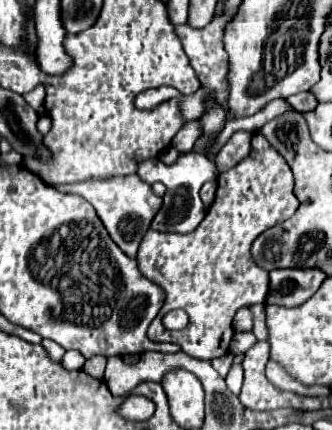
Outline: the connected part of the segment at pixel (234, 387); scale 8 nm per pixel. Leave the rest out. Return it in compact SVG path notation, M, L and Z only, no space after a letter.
M234 365L234 367L230 369L228 377L226 377L226 385L228 385L228 389L230 389L234 395L240 393L242 379L244 379L244 377L242 377L242 367L240 367L240 365Z

